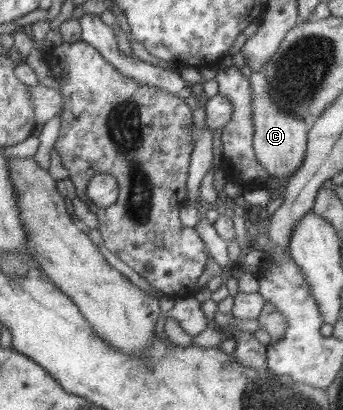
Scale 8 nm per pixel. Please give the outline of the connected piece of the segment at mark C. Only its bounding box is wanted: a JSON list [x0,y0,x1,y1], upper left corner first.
[247,70,309,185]

